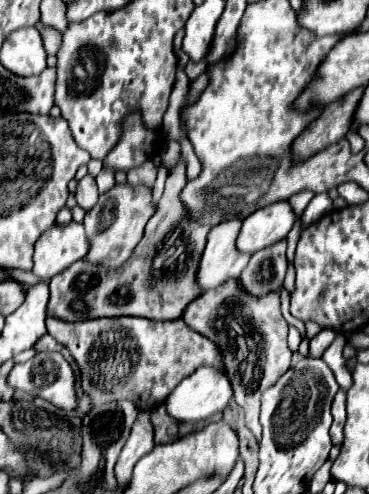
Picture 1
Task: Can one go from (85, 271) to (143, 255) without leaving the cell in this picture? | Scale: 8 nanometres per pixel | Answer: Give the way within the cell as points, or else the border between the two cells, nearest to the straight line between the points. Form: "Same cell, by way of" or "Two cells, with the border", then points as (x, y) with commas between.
Same cell, by way of (130, 271)

